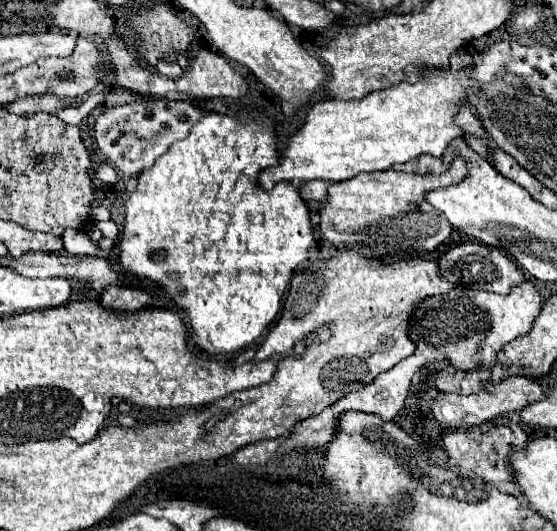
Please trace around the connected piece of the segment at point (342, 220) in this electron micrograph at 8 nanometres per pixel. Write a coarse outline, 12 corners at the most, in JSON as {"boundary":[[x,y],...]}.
{"boundary":[[362,173],[320,209],[332,245],[434,251],[454,227],[428,191],[468,177]]}

